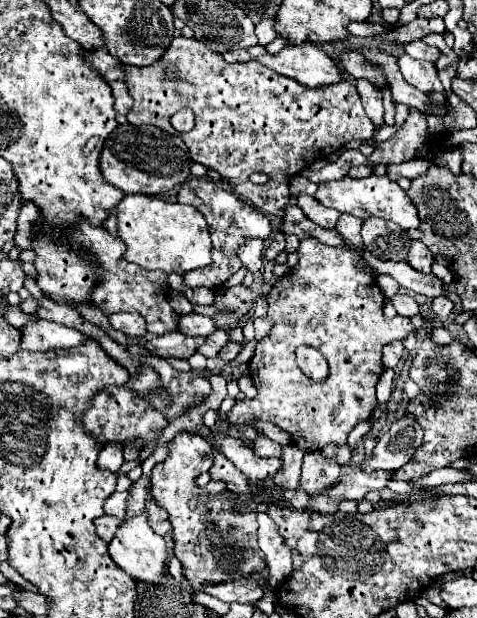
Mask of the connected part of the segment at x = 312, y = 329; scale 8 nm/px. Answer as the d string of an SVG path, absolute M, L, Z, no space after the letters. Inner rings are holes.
M315 238L301 240L297 250L299 262L297 266L289 268L281 280L277 280L267 296L269 302L269 316L273 318L275 326L269 336L259 340L257 350L249 362L251 380L257 386L255 400L237 400L233 410L227 412L227 420L233 424L247 424L255 420L267 420L275 426L283 428L291 434L293 442L301 450L323 450L327 444L345 444L353 426L361 420L369 420L373 410L377 408L375 398L375 384L383 372L381 364L381 348L393 340L403 340L407 332L415 330L409 318L395 316L393 320L383 318L385 297L377 286L375 278L369 270L357 270L359 254L355 248L333 248L325 246ZM297 344L317 348L327 364L329 376L325 382L313 382L301 374L295 362L295 348Z

